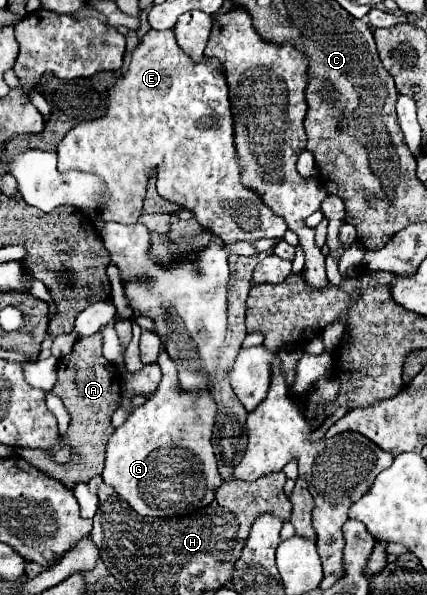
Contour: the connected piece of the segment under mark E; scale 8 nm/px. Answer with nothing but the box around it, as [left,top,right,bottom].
[56,29,288,245]

